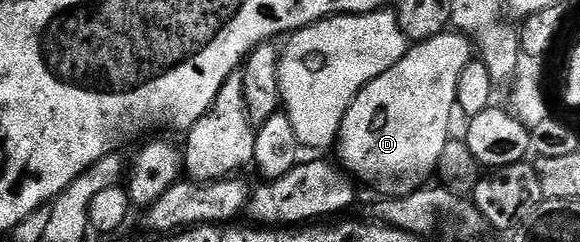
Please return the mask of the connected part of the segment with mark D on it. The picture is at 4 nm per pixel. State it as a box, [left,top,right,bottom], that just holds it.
[334,31,474,197]

